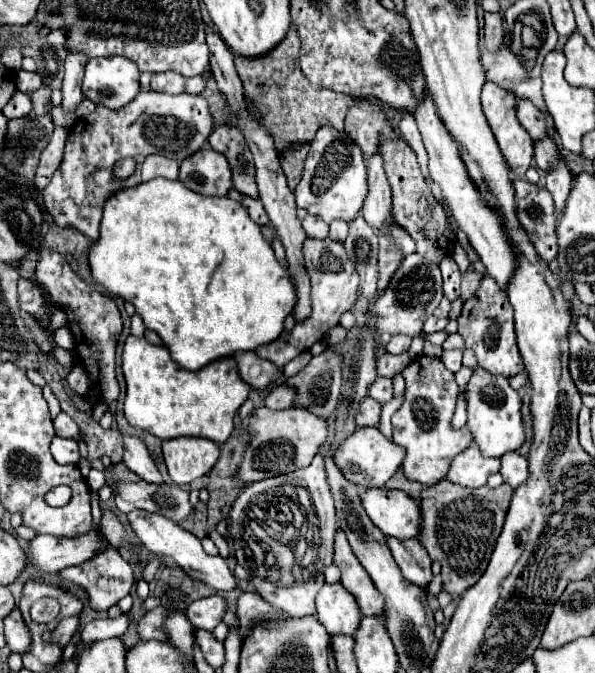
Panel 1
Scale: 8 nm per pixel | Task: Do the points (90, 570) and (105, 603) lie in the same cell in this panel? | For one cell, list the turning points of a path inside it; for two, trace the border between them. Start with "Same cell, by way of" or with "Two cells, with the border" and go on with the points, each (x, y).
Same cell, by way of (96, 594)

